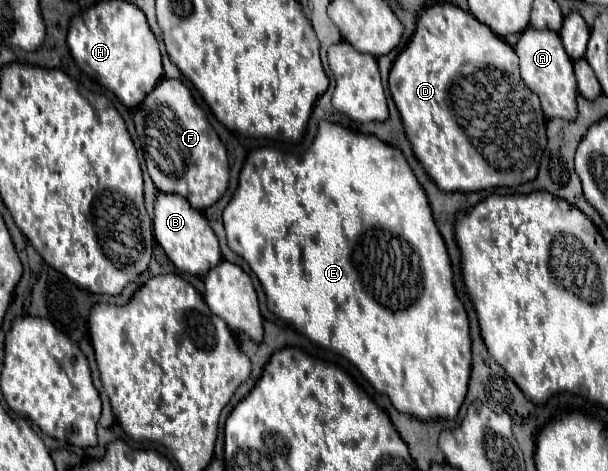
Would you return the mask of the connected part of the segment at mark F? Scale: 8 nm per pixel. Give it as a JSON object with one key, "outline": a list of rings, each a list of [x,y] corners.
{"outline":[[[163,78],[137,106],[133,118],[149,176],[159,192],[179,194],[195,210],[213,206],[225,194],[229,186],[227,150],[209,124],[207,114],[181,80]]]}

